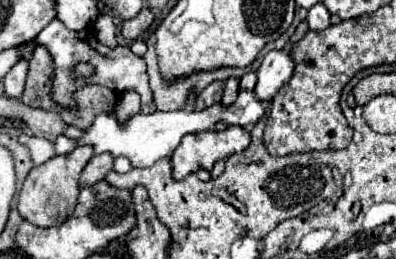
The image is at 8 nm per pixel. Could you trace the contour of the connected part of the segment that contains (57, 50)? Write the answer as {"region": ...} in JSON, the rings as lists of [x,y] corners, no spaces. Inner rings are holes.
{"region":[[[54,19],[46,29],[40,31],[40,35],[36,37],[36,43],[44,45],[56,65],[54,71],[54,85],[52,85],[52,97],[54,101],[72,107],[72,93],[74,89],[78,89],[78,85],[88,85],[88,83],[96,83],[96,85],[108,85],[114,93],[124,93],[124,91],[136,91],[140,95],[140,111],[142,113],[154,113],[156,105],[152,99],[152,93],[148,89],[148,75],[146,75],[146,63],[142,57],[136,57],[128,47],[116,47],[116,49],[108,49],[104,45],[98,43],[94,29],[84,29],[84,31],[70,31],[62,25],[62,21]],[[78,63],[90,63],[94,67],[92,75],[78,75],[74,69]]]}

